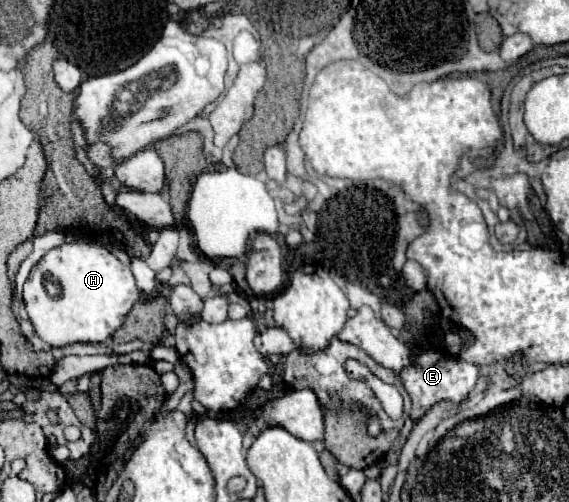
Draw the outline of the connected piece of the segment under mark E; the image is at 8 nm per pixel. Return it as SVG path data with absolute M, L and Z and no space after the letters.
M420 348L420 350L416 350L416 362L400 372L400 380L412 400L410 416L412 416L412 420L420 420L426 414L426 410L440 400L454 400L454 402L464 400L476 386L478 366L452 358L452 356L444 354L442 350Z

